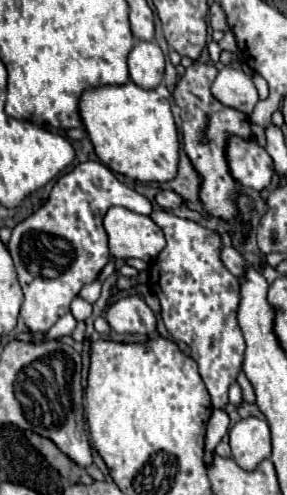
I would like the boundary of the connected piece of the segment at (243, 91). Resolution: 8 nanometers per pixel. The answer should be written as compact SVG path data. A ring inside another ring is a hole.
M223 67L211 85L211 93L223 105L251 115L255 103L259 101L257 89L249 75L235 67Z

